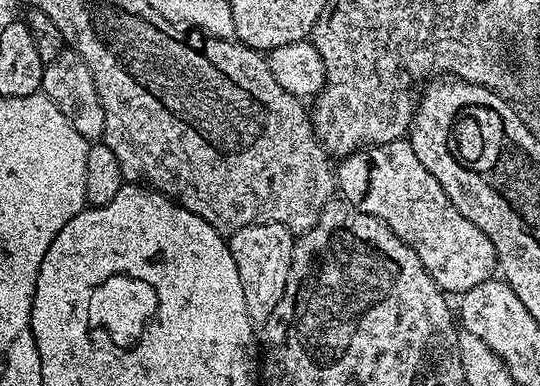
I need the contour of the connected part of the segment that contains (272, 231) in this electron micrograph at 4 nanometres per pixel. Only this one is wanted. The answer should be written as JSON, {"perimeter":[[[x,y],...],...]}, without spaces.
{"perimeter":[[[253,223],[229,236],[230,252],[236,261],[240,285],[244,289],[244,306],[248,308],[248,317],[255,325],[261,325],[268,317],[272,317],[272,309],[276,309],[276,305],[280,305],[280,297],[284,297],[284,285],[288,285],[295,238],[295,232],[289,231],[283,223]]]}

